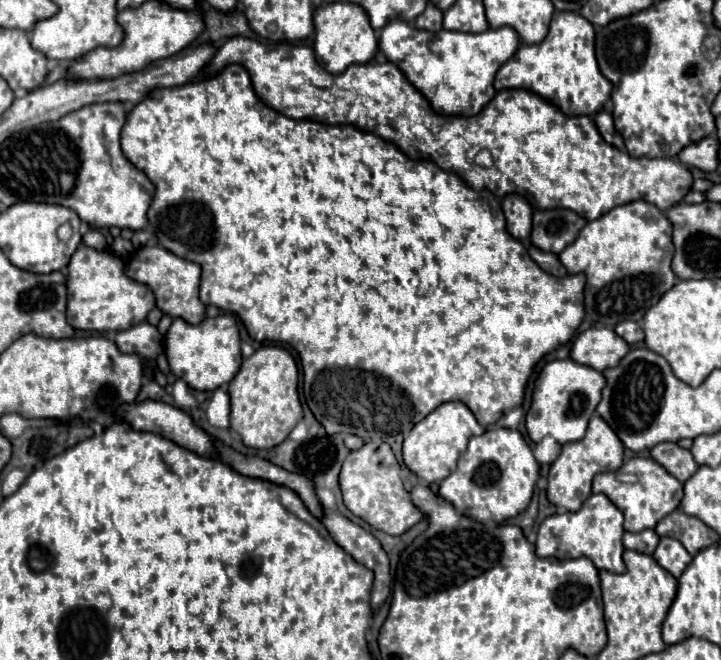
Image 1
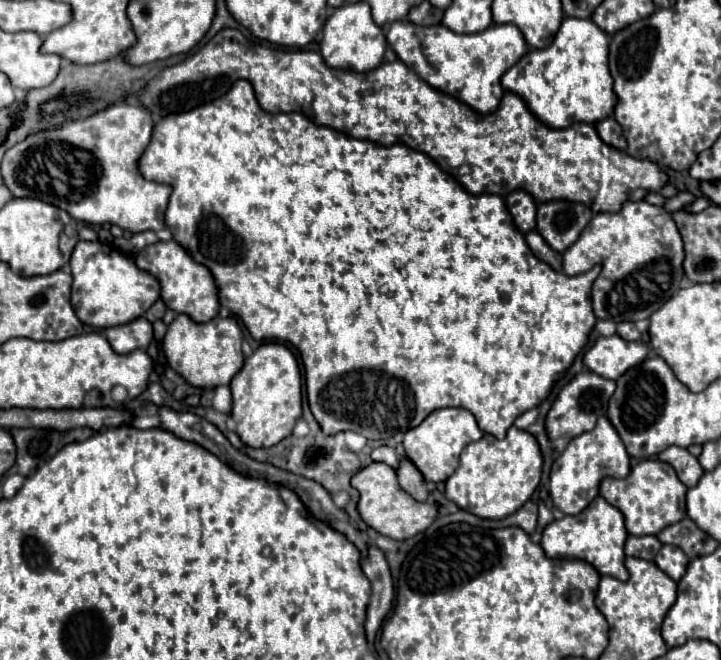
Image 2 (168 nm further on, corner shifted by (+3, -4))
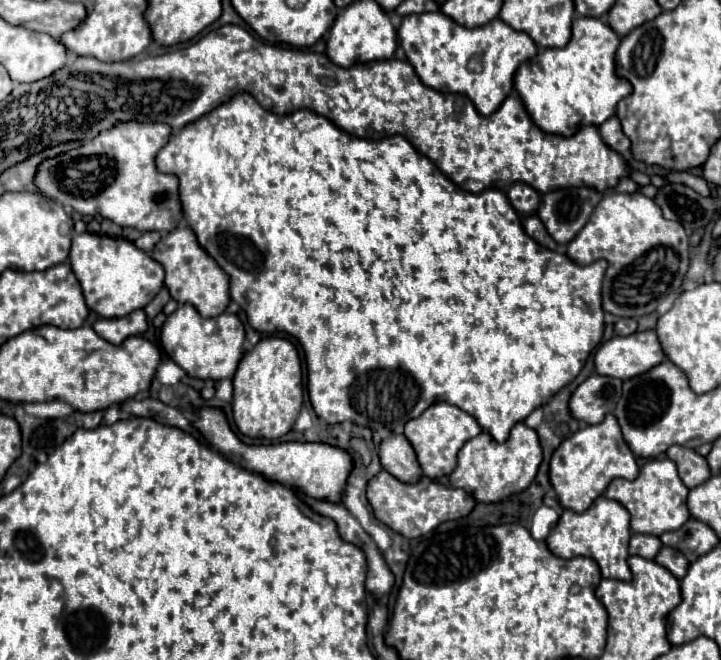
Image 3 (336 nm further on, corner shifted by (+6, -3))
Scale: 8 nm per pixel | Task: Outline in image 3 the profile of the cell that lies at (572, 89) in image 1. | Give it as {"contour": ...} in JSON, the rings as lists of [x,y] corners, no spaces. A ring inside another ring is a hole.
{"contour":[[[576,18],[572,26],[572,40],[566,48],[544,48],[538,56],[530,58],[518,68],[514,78],[514,88],[518,90],[526,110],[532,120],[550,134],[574,136],[582,126],[600,126],[616,112],[616,104],[632,92],[632,86],[626,78],[616,74],[616,50],[620,46],[620,36],[598,18]]]}

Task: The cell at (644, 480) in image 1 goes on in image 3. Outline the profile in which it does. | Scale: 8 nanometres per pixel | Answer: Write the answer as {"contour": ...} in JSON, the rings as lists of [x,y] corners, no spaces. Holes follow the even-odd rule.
{"contour":[[[654,458],[642,466],[636,480],[622,480],[622,478],[612,480],[604,496],[620,502],[630,512],[632,516],[630,528],[634,532],[660,536],[664,532],[678,530],[690,518],[690,512],[686,506],[688,492],[690,490],[684,486],[684,482],[676,472],[676,464],[670,458]]]}

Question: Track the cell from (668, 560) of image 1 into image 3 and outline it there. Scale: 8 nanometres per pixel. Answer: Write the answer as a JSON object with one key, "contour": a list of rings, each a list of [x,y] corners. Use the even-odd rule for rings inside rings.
{"contour":[[[664,546],[658,556],[656,556],[656,562],[664,568],[668,568],[676,578],[684,578],[686,570],[688,570],[688,560],[682,556],[682,552],[670,548],[670,546]]]}

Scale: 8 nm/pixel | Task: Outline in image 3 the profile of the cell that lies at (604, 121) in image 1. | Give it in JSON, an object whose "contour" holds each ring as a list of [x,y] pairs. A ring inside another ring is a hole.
{"contour":[[[616,116],[608,118],[602,126],[598,126],[598,132],[600,132],[604,144],[610,146],[612,150],[616,150],[618,154],[626,154],[630,150],[630,138],[622,132],[620,120]]]}

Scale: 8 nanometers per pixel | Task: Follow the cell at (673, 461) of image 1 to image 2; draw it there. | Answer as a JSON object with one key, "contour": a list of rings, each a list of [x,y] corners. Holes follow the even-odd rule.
{"contour":[[[671,445],[671,447],[663,449],[657,457],[659,457],[661,461],[669,463],[669,465],[675,469],[675,473],[679,475],[681,483],[687,485],[687,487],[697,485],[699,477],[703,475],[703,469],[701,469],[697,457],[693,457],[693,455],[691,455],[687,449],[683,449],[683,447]]]}

